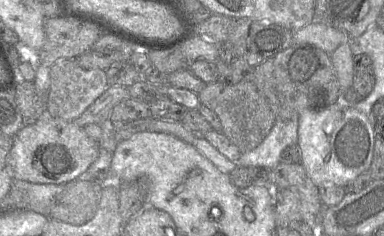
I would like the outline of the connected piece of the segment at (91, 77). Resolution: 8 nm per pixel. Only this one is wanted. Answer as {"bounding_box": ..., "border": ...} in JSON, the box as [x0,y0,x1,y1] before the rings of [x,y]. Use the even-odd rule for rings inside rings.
{"bounding_box":[46,59,108,121],"border":[[[58,59],[49,67],[50,90],[46,111],[54,118],[73,121],[99,98],[108,88],[106,72],[100,69],[83,69],[74,59]]]}

